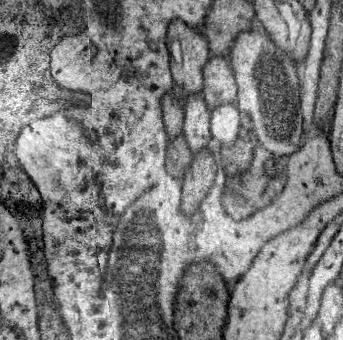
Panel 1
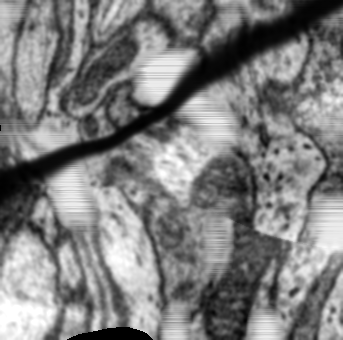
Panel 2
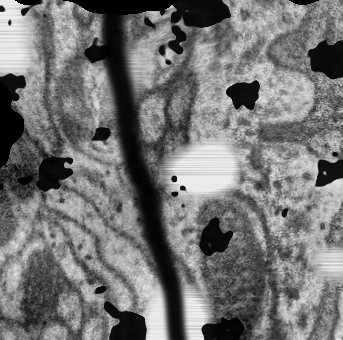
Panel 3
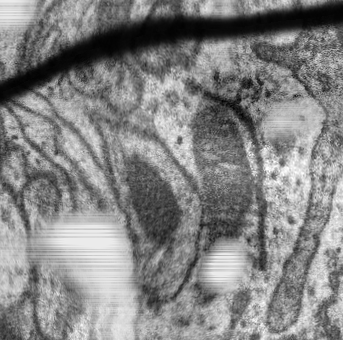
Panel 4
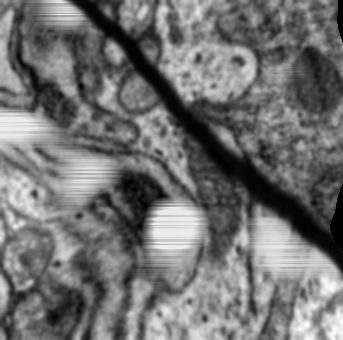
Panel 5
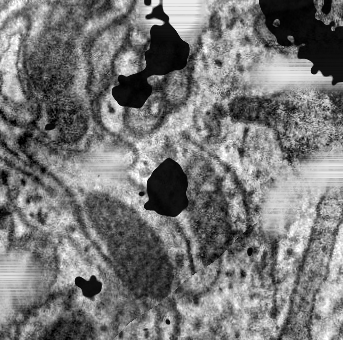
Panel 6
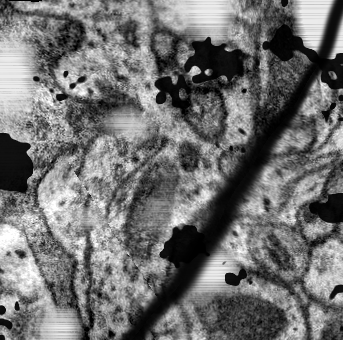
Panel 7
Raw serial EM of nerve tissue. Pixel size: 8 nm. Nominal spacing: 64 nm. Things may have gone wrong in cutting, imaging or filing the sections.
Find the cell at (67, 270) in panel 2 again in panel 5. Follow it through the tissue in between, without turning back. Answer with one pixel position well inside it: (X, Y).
(26, 255)

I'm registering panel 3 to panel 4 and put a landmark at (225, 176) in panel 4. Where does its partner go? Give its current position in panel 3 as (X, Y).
(235, 266)

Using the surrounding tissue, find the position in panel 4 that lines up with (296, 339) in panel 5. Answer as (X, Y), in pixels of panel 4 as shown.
(310, 294)

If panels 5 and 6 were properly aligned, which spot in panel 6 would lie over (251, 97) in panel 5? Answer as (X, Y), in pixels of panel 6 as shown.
(290, 99)

